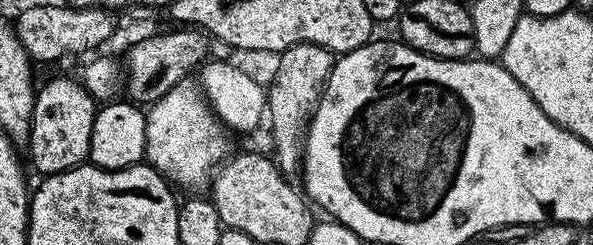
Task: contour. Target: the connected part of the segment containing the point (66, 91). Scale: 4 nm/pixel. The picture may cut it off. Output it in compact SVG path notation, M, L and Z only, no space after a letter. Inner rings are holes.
M77 77L52 78L37 87L28 149L30 162L39 170L39 175L72 170L89 159L95 113L96 99L86 91Z

